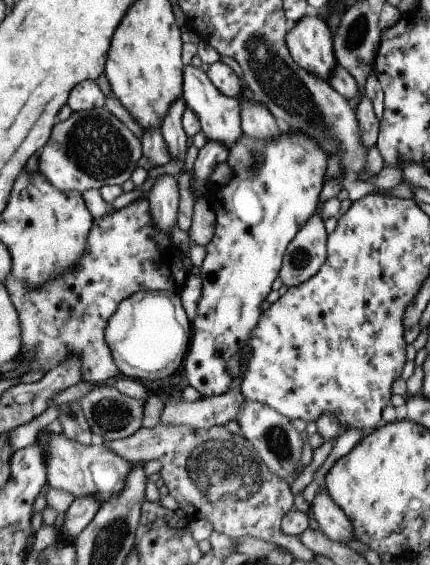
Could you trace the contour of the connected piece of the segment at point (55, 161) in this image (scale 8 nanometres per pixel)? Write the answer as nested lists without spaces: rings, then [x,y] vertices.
[[[101,107],[75,111],[65,122],[53,126],[39,154],[38,171],[58,191],[77,191],[103,185],[120,186],[137,167],[142,155],[138,139],[120,120]]]

